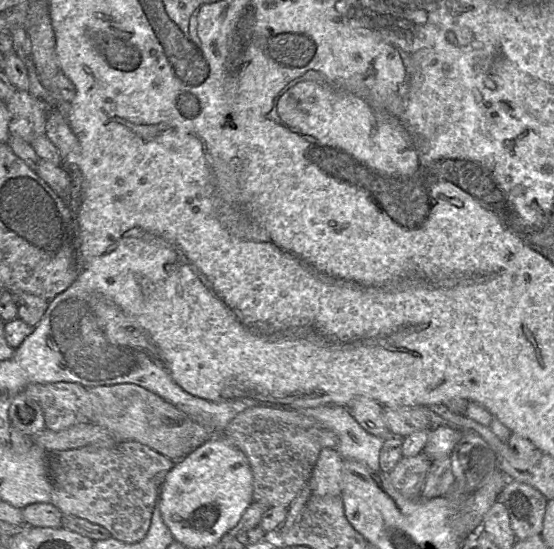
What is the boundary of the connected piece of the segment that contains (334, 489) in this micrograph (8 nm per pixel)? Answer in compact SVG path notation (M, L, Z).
M321 449L308 480L311 495L340 496L343 461L337 449Z

